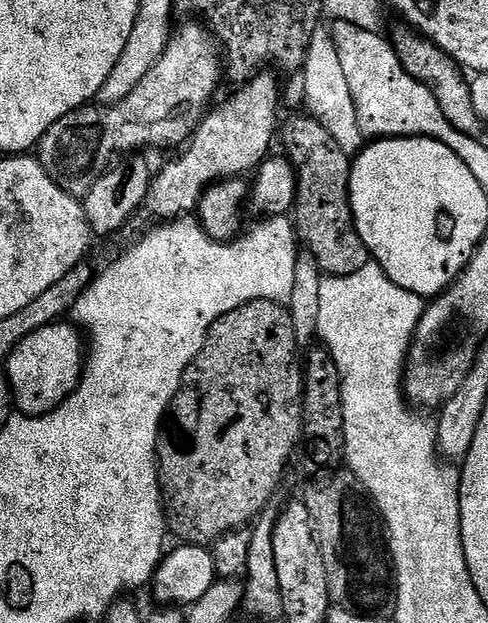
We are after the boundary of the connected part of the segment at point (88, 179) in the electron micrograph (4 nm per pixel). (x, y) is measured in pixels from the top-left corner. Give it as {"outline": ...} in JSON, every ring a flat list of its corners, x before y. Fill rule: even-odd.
{"outline":[[187,21,183,28,176,30,167,43,165,53,141,77,141,85,129,93,119,103,110,105,88,105,79,107,73,113,61,117,49,130,43,134,37,144,37,158,39,164,53,177,53,181,65,193,76,197,84,197,93,189,93,185,101,178,105,171,112,166,114,157,118,151,135,153,138,147,175,147,186,144,203,122,204,115,212,106,211,98,219,87,219,78,225,75,225,63,221,58,221,48,212,32,202,22]]}

